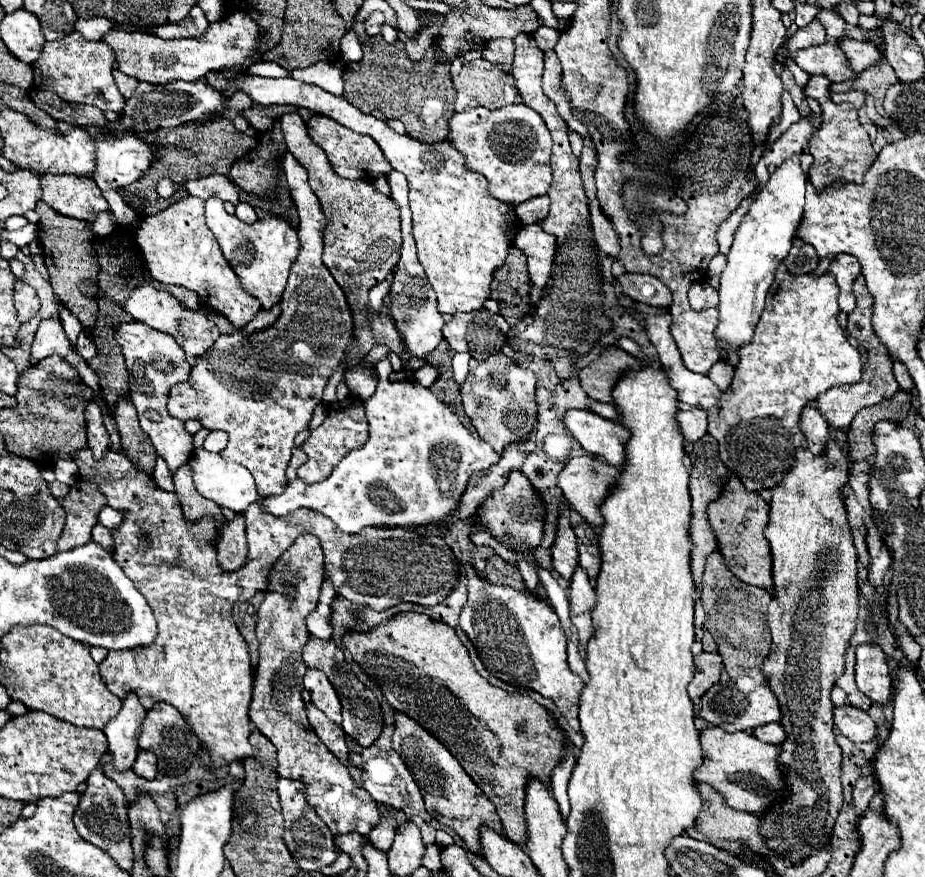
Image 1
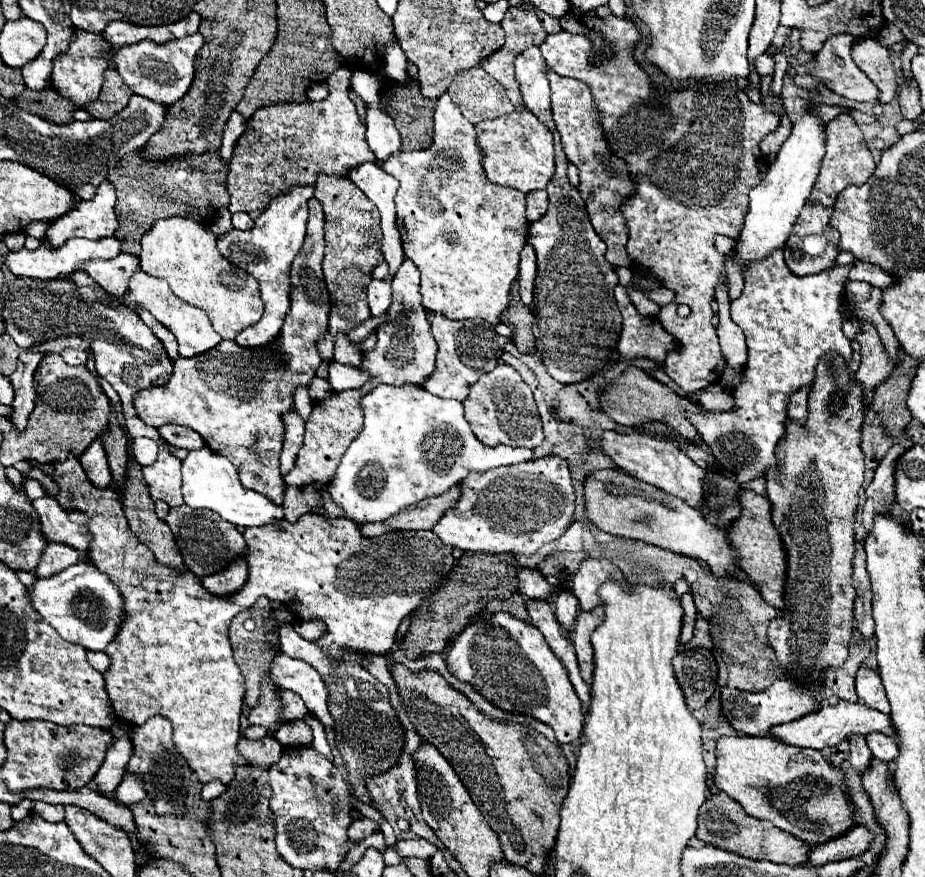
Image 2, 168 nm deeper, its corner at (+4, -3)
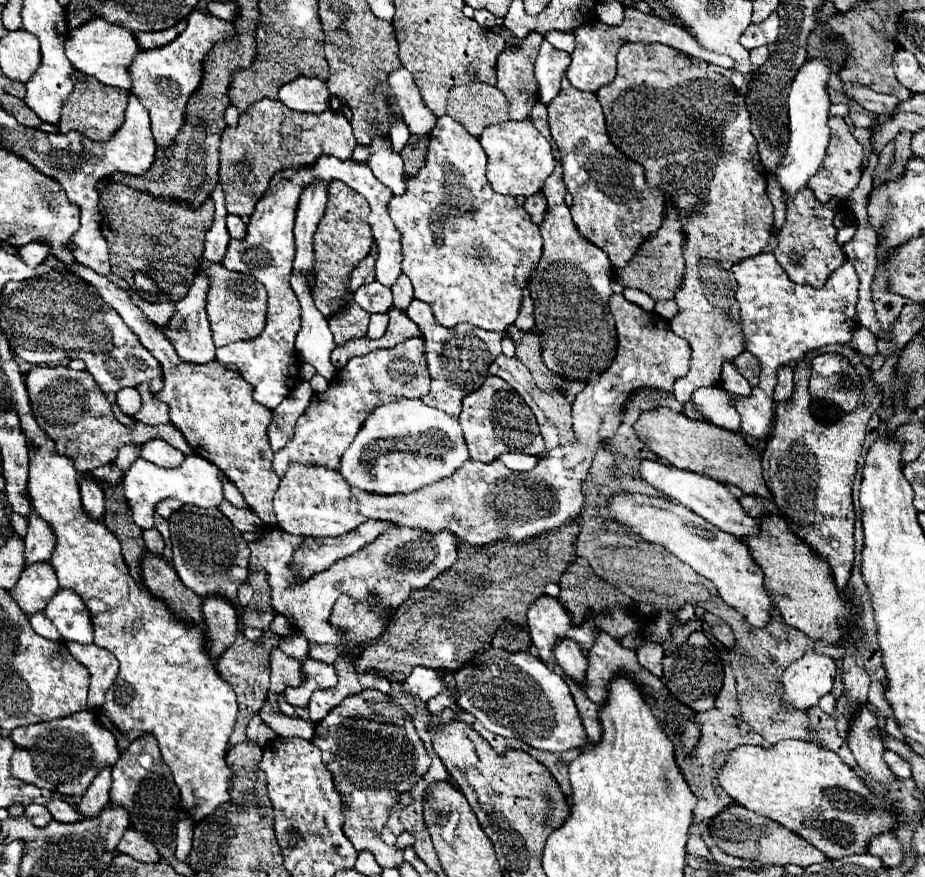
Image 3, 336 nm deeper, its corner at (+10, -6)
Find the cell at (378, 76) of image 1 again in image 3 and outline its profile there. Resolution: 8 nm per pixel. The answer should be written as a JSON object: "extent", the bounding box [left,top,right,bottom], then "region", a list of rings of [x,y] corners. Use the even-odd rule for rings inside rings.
{"extent":[401,136,429,176],"region":[[[411,136],[409,138],[409,142],[405,144],[405,148],[401,152],[407,176],[415,176],[421,170],[421,166],[425,166],[427,146],[429,146],[429,140],[423,140],[419,136]]]}

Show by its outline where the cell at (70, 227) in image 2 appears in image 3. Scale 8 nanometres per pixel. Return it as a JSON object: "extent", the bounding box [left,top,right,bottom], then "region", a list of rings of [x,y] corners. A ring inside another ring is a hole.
{"extent":[17,242,49,266],"region":[[[31,242],[27,246],[19,246],[17,248],[17,256],[27,264],[27,266],[37,266],[37,264],[43,264],[45,258],[49,256],[49,248],[43,246],[41,242]]]}

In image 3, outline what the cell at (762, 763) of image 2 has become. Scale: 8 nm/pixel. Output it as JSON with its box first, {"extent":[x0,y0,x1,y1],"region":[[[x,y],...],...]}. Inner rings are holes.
{"extent":[719,740,901,860],"region":[[[783,740],[773,748],[739,746],[719,772],[719,782],[737,804],[783,824],[833,860],[863,854],[867,840],[901,826],[901,808],[887,796],[873,794],[863,778],[817,742]]]}

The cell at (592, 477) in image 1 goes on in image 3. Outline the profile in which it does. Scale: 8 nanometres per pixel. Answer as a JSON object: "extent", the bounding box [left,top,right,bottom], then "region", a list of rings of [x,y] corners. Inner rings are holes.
{"extent":[609,494,775,628],"region":[[[617,494],[615,498],[609,500],[609,514],[617,522],[629,526],[633,532],[643,536],[647,542],[665,546],[679,560],[689,564],[697,574],[711,580],[717,586],[723,602],[735,608],[751,626],[755,628],[767,626],[775,604],[765,590],[763,572],[751,558],[749,548],[743,540],[731,534],[723,534],[717,526],[711,526],[707,520],[703,520],[695,512],[663,498]]]}

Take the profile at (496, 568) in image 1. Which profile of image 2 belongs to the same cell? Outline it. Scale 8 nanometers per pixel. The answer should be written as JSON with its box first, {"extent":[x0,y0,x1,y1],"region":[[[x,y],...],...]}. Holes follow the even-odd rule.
{"extent":[487,591,529,619],"region":[[[517,591],[511,595],[511,599],[493,599],[489,605],[487,605],[487,611],[489,613],[497,613],[497,611],[509,611],[513,613],[515,617],[519,619],[529,619],[527,615],[527,609],[525,609],[525,601],[523,601],[523,595]]]}

